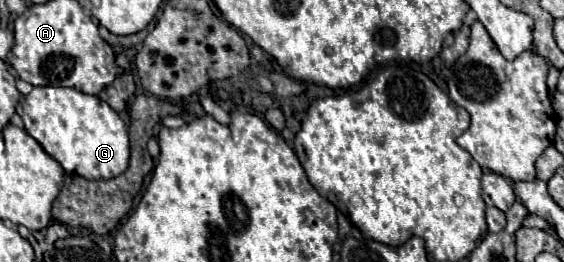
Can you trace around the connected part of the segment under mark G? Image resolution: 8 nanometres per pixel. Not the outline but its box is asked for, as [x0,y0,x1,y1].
[22,87,130,179]

